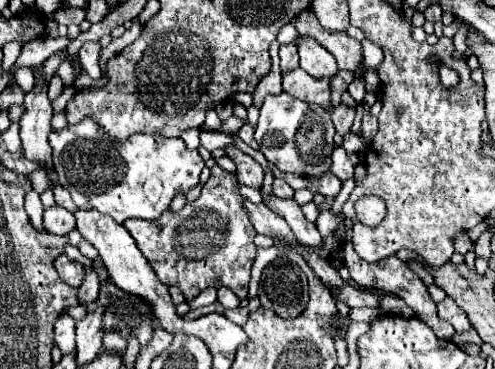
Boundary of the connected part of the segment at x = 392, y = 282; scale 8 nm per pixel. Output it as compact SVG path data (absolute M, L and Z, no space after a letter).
M346 218L344 222L346 222L346 230L348 230L348 236L346 236L346 240L344 240L344 258L346 258L346 266L348 266L348 270L350 270L352 280L354 280L358 286L362 286L362 288L376 288L376 290L384 290L384 292L390 292L390 294L400 296L400 298L414 310L414 316L420 318L422 322L426 322L426 324L434 330L434 334L436 334L438 338L450 340L450 338L454 336L454 328L452 328L448 322L444 322L444 320L438 318L438 314L436 314L436 304L434 304L434 300L430 298L428 288L424 286L424 282L406 266L406 262L398 260L396 256L390 256L390 258L384 258L384 260L378 260L378 262L366 262L366 260L362 260L362 258L354 252L354 246L352 246L352 240L350 240L350 228L352 228L354 222L348 220L348 218Z

